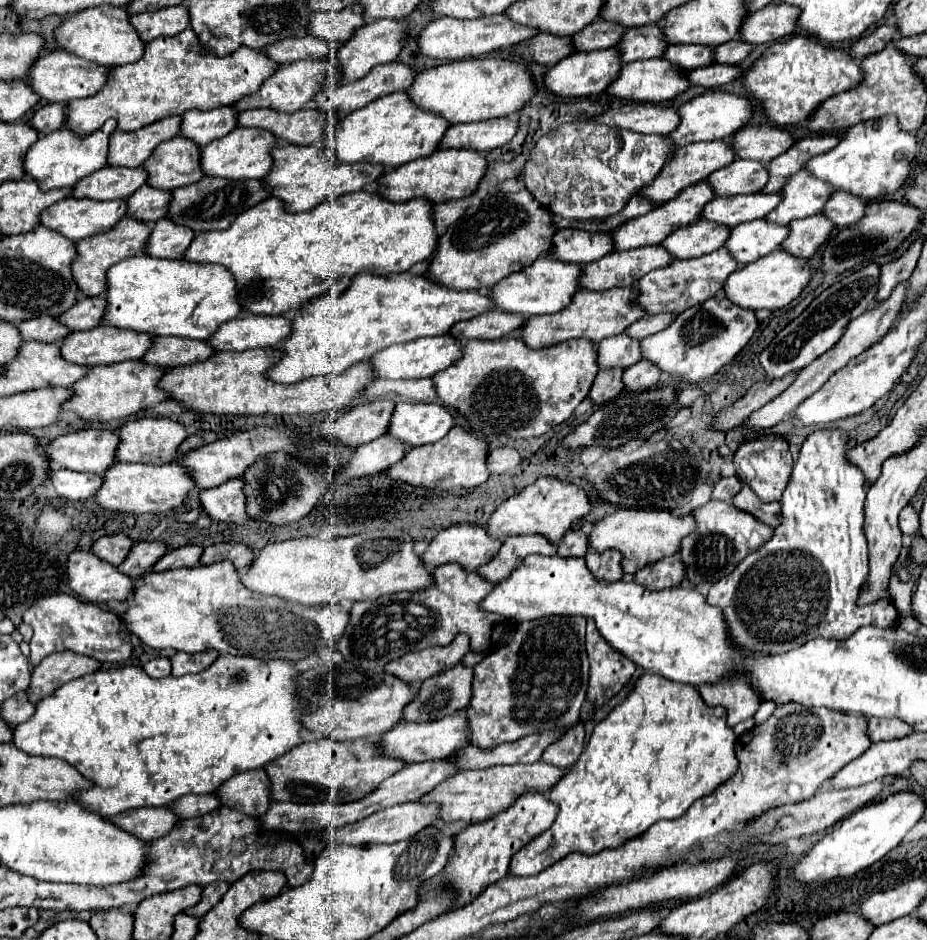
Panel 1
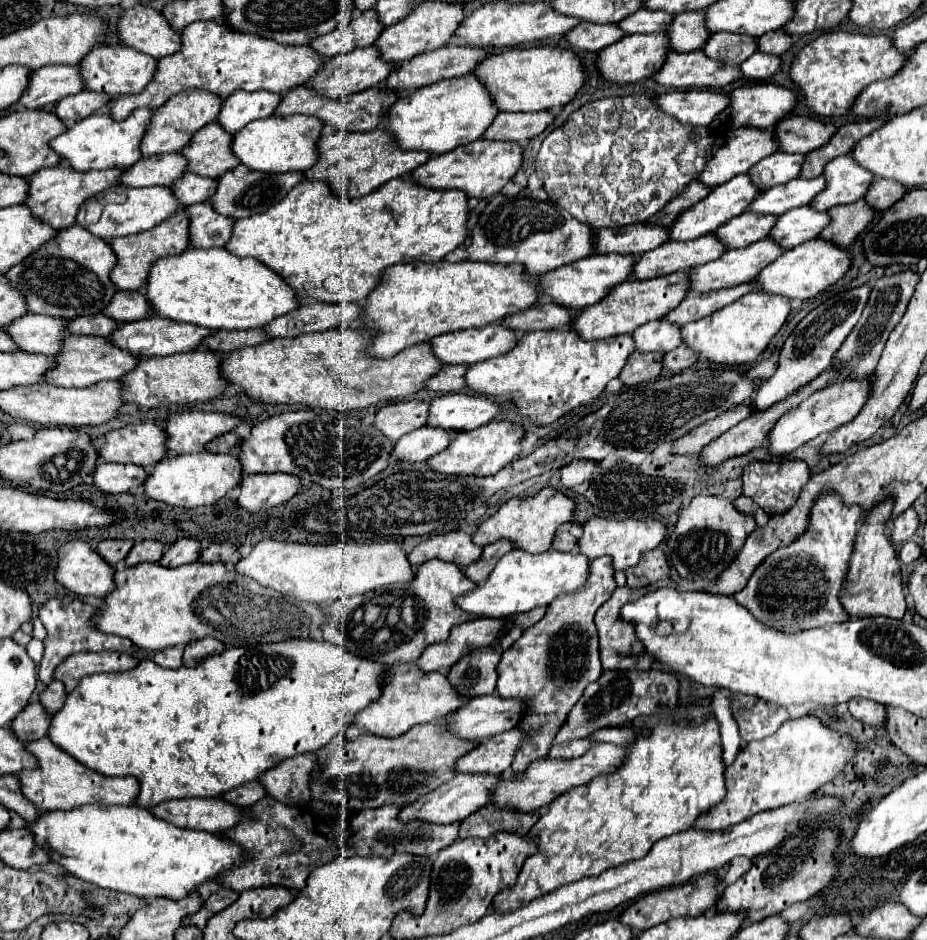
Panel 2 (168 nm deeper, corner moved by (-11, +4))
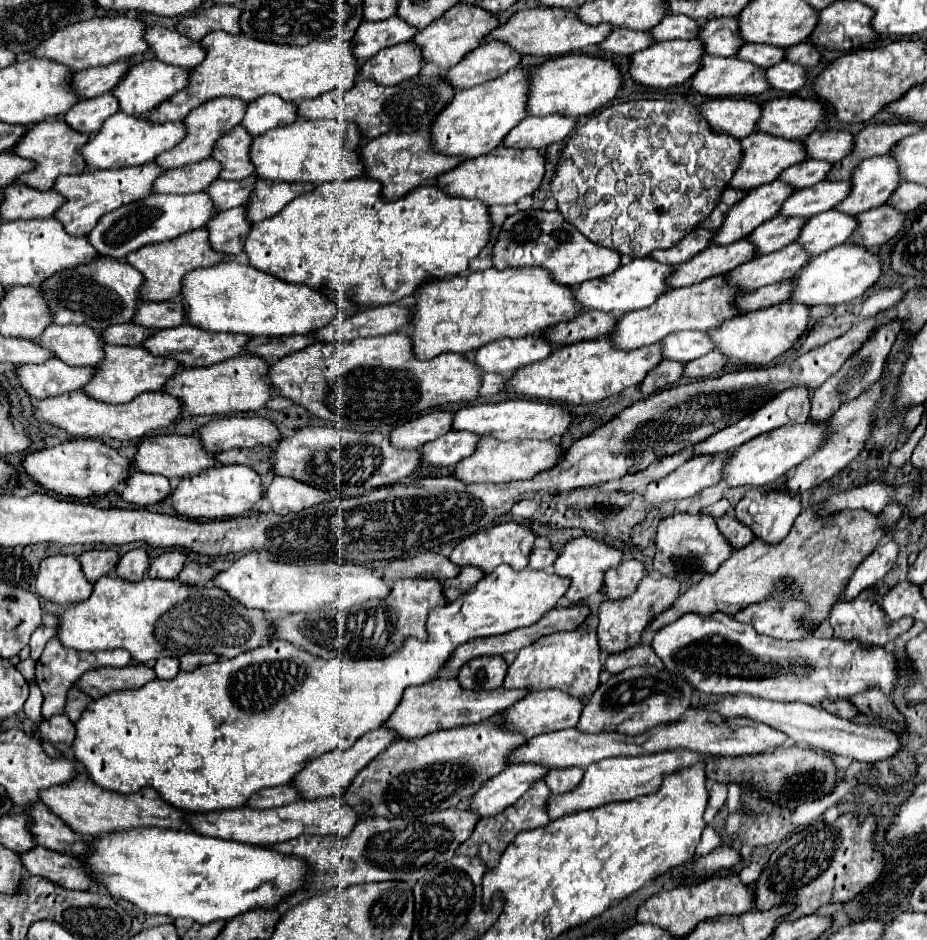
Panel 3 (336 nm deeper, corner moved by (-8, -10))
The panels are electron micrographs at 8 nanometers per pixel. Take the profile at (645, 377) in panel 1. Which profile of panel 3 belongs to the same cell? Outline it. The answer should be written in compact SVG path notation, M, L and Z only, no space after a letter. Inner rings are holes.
M713 350L713 352L709 352L709 354L701 356L701 358L695 358L695 360L687 362L687 364L683 364L683 368L685 368L683 376L685 376L685 378L693 378L693 380L709 378L709 376L713 376L713 374L719 374L719 370L721 370L725 364L727 364L727 358L725 358L723 354L719 354L719 352Z

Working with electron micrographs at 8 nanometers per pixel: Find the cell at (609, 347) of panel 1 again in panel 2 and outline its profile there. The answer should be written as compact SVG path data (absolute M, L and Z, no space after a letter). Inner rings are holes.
M668 320L648 322L640 326L640 330L636 330L636 334L632 336L636 342L636 350L644 350L644 352L668 352L684 342L680 334L680 326Z

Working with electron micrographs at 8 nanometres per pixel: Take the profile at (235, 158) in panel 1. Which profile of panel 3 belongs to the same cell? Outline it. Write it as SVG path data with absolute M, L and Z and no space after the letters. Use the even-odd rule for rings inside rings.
M295 120L295 124L279 126L257 138L253 138L249 160L253 160L255 174L267 180L279 182L333 182L351 180L363 174L363 166L357 158L357 148L363 138L359 130L349 122L337 120Z

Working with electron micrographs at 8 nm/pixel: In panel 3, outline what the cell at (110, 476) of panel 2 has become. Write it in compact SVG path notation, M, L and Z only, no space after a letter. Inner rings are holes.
M131 472L125 480L125 490L121 492L121 498L127 504L135 506L149 506L165 500L171 492L169 480L159 474L143 474L143 472Z

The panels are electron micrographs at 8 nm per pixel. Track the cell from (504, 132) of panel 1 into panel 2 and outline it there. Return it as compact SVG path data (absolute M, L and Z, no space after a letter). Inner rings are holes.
M500 112L492 126L484 132L488 140L510 140L524 142L542 134L554 120L554 114L544 112Z

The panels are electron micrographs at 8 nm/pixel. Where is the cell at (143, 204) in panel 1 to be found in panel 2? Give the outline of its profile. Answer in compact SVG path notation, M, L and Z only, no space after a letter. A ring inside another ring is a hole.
M186 172L184 178L180 178L180 182L172 184L172 190L176 190L176 194L180 194L180 200L188 206L210 200L212 194L216 194L216 188L218 188L216 178L204 178L194 172Z

